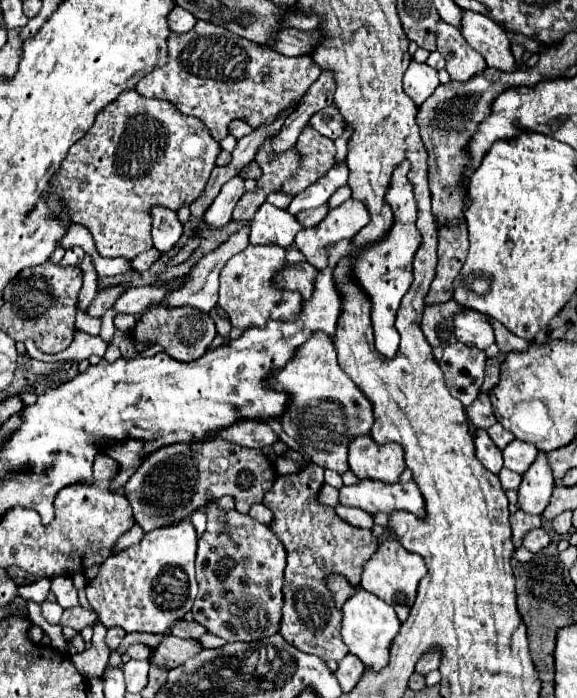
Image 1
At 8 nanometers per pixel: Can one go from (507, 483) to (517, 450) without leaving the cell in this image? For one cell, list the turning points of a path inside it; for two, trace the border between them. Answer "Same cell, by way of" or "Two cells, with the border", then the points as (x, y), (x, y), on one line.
Two cells, with the border (503, 467), (507, 467), (508, 469), (510, 469), (510, 471), (515, 471), (516, 473), (519, 473), (522, 476)

